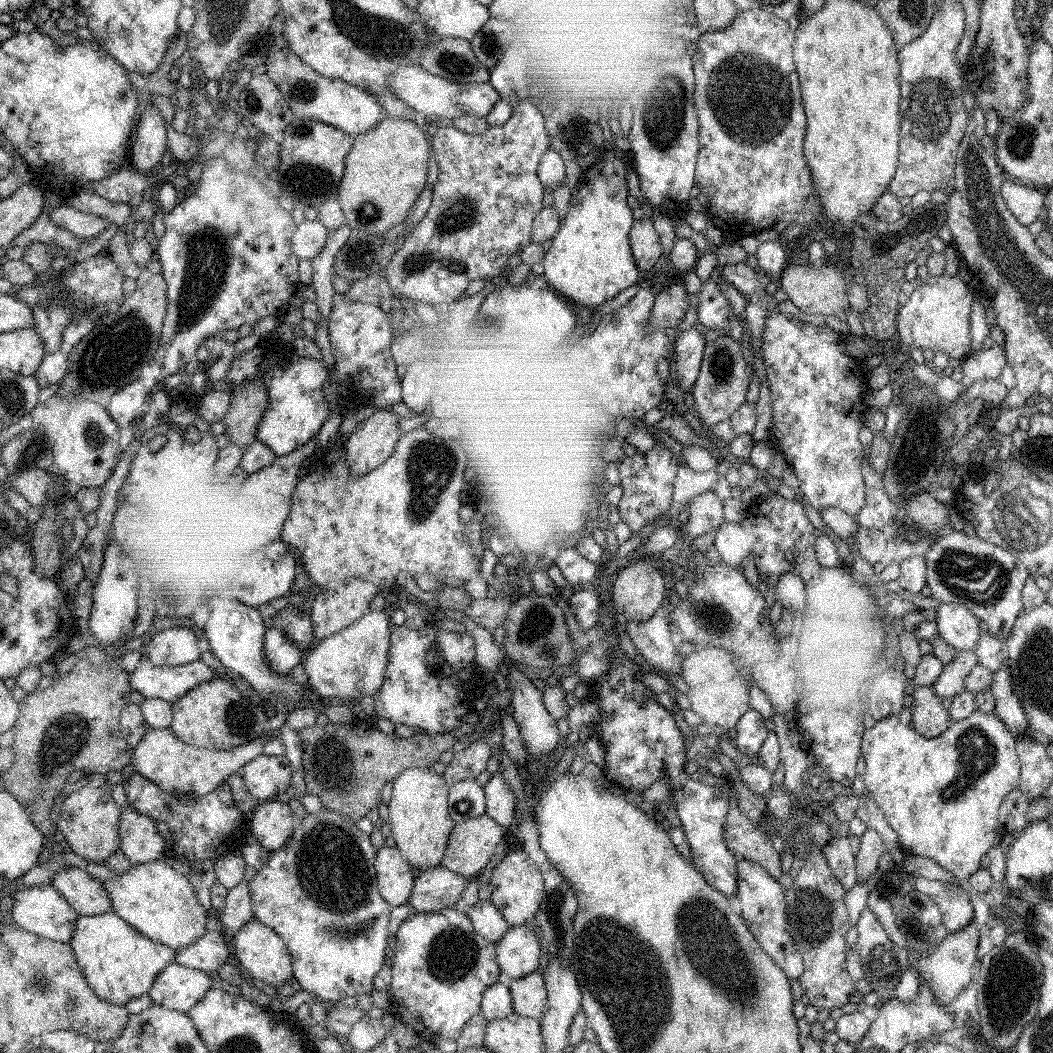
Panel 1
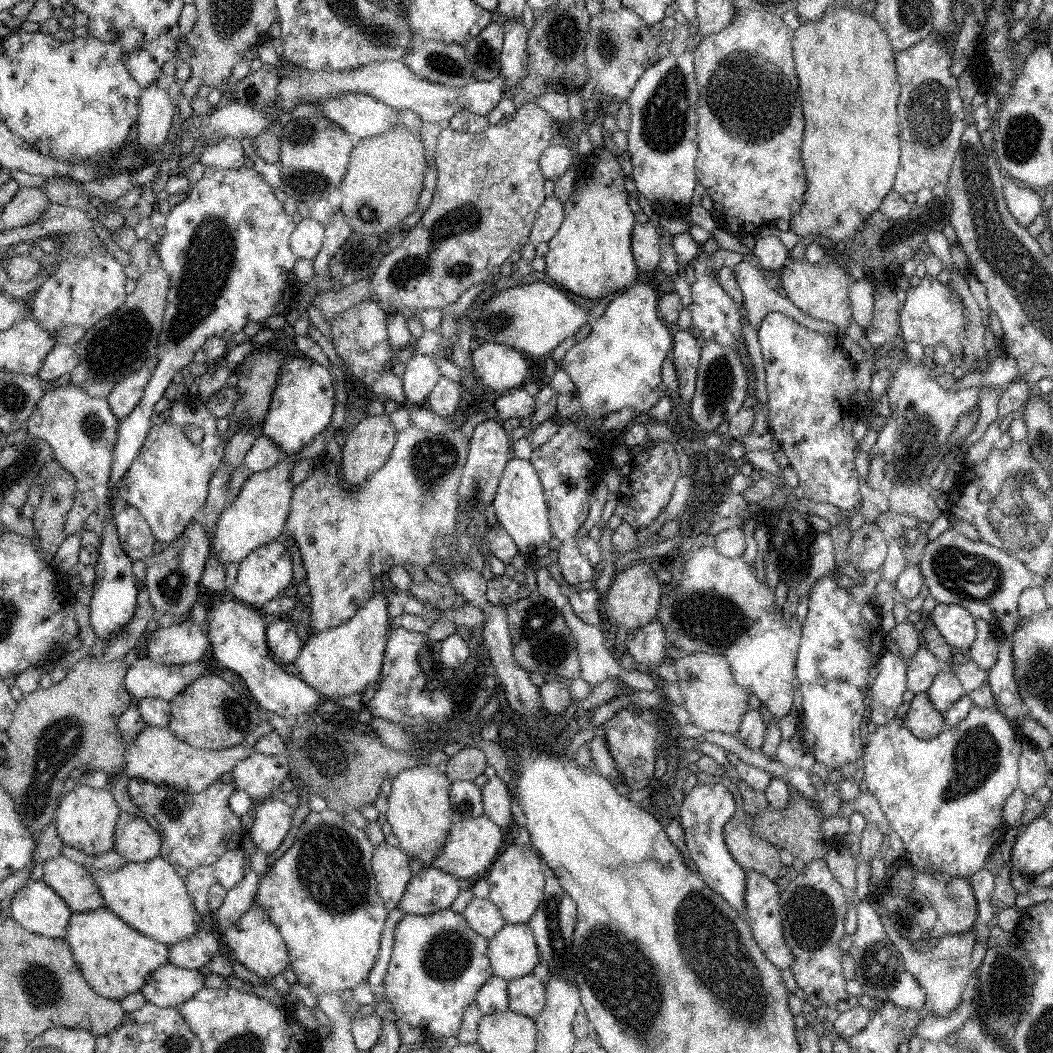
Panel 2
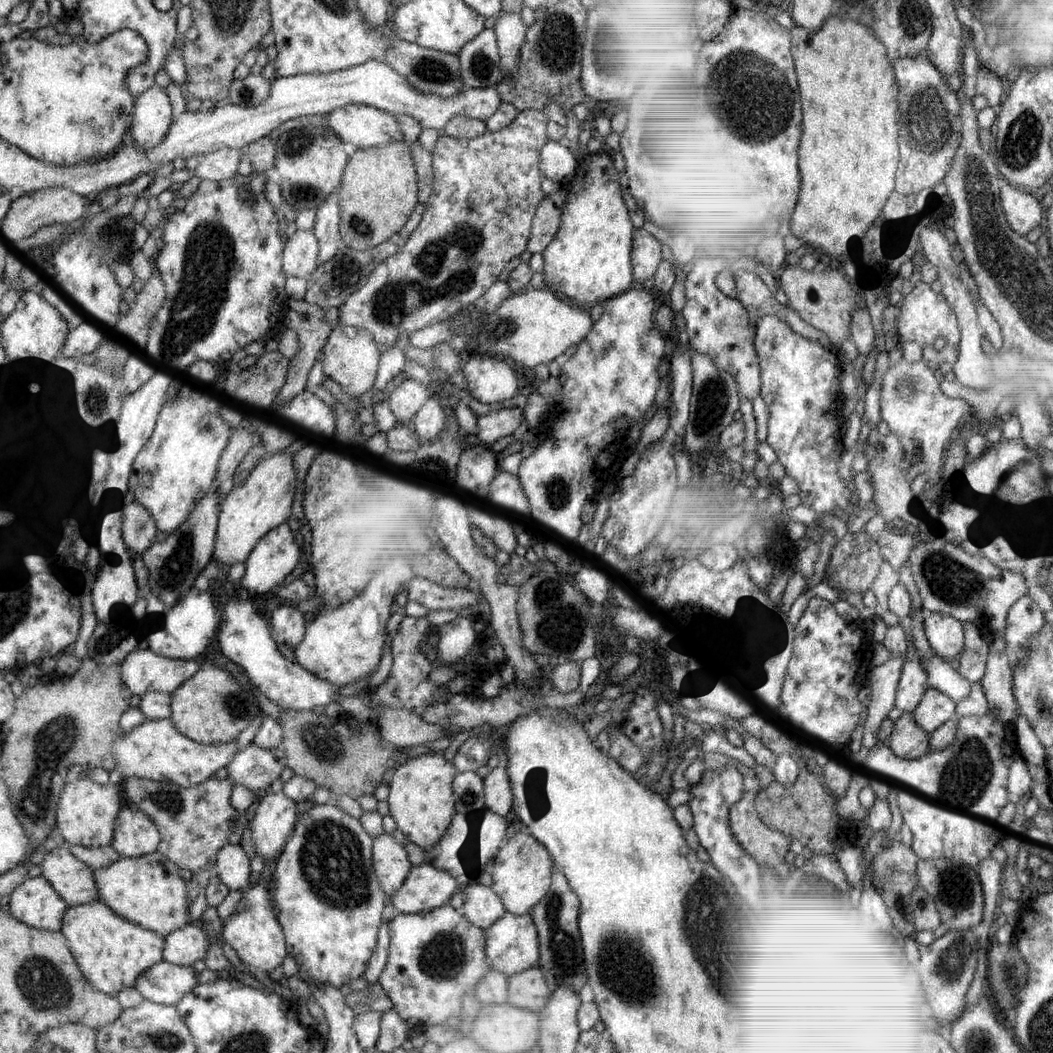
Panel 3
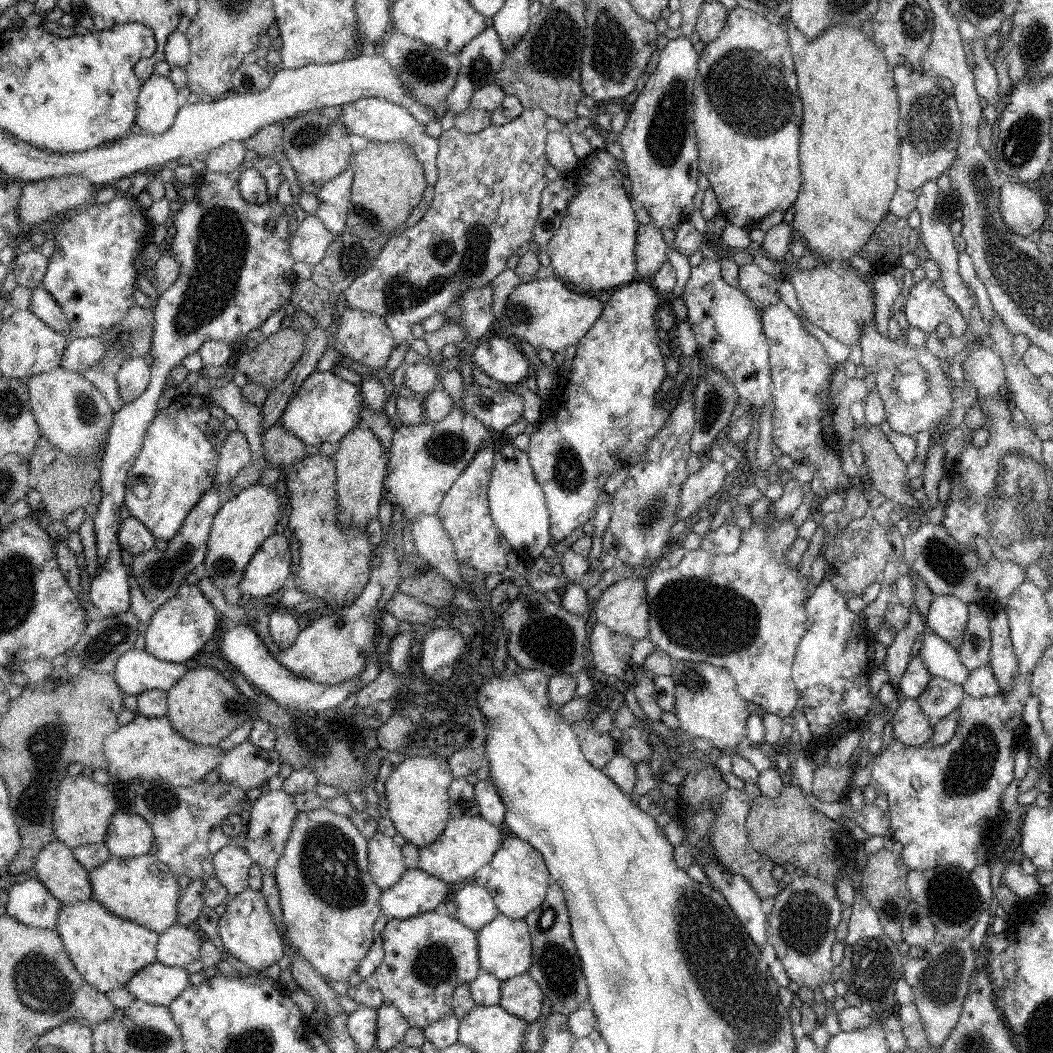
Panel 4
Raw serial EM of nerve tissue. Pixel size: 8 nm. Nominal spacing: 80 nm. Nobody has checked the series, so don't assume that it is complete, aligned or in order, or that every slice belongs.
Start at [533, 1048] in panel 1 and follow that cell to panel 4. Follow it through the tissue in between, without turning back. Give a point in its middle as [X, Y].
[495, 1034]

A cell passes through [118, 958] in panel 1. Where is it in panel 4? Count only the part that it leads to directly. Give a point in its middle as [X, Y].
[108, 950]

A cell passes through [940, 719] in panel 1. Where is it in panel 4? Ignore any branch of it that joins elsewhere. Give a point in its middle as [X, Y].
[909, 726]

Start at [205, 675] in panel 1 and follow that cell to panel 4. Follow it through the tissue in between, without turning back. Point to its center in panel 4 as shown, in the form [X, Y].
[140, 671]

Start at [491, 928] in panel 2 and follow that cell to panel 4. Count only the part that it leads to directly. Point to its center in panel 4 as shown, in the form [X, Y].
[477, 907]

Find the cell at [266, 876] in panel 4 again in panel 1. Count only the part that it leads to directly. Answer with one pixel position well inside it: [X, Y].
[274, 823]

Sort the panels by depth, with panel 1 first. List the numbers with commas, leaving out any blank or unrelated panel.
1, 2, 3, 4

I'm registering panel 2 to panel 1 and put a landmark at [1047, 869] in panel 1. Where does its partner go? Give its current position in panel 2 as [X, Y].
[1047, 869]

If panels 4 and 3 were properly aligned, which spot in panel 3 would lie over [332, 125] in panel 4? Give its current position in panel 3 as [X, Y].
[327, 134]

